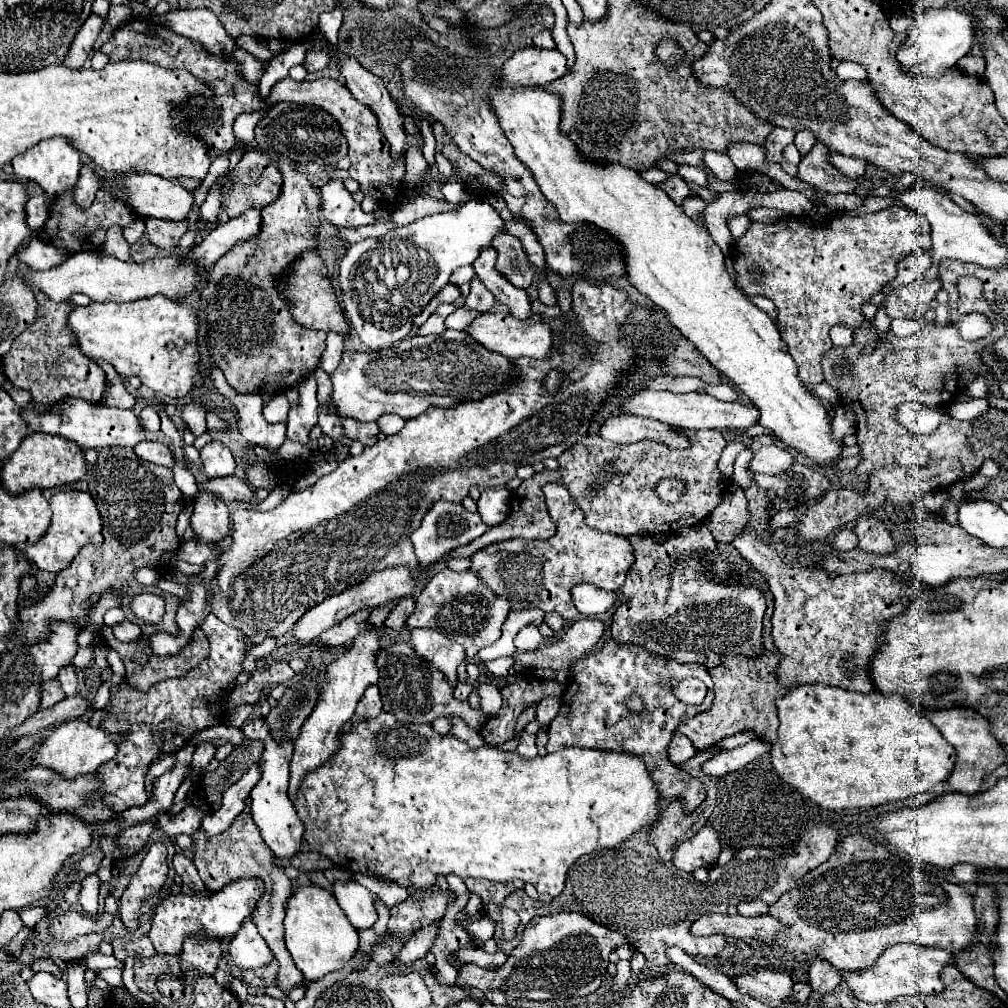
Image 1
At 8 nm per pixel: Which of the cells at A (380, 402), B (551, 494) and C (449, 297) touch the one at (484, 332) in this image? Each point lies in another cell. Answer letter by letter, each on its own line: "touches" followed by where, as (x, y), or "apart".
A: touches (487, 347)
B: apart
C: apart

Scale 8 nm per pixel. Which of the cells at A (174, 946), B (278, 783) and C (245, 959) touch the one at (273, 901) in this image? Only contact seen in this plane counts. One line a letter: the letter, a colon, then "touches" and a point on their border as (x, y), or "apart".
A: touches (240, 878)
B: touches (261, 836)
C: touches (262, 937)

